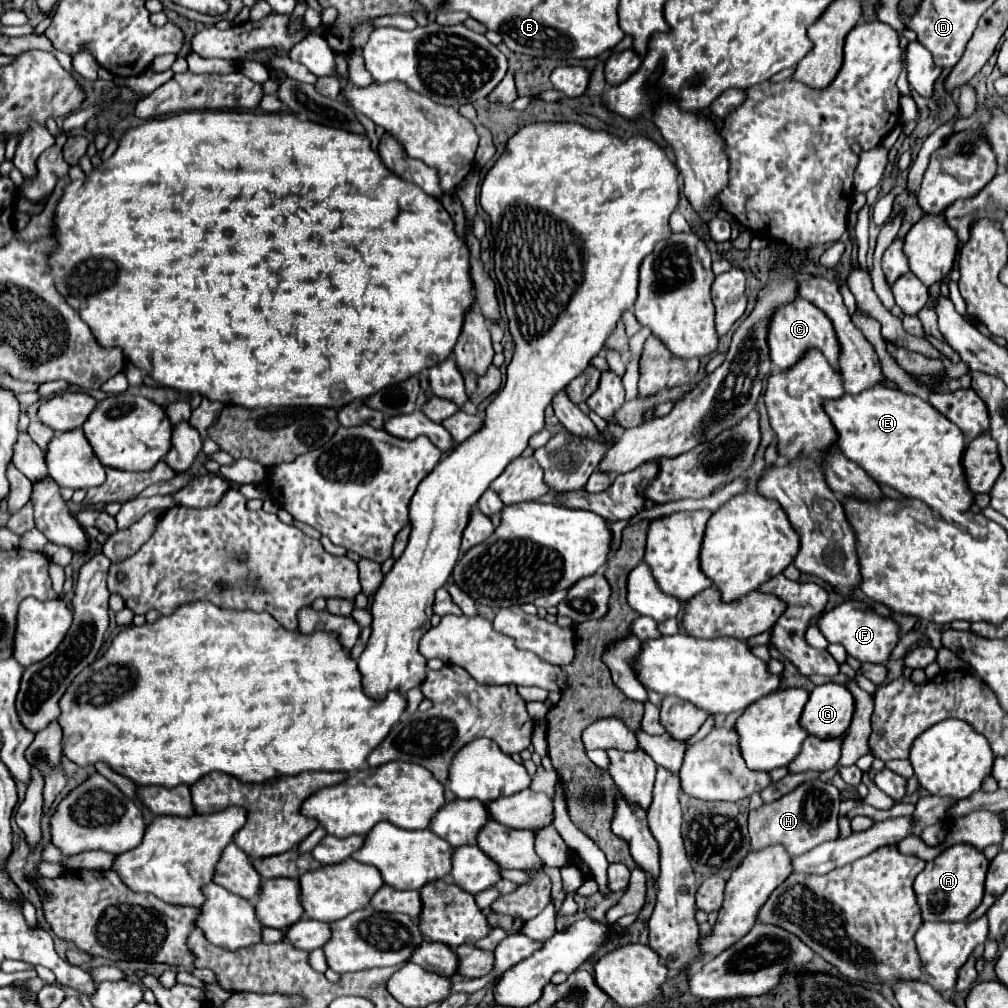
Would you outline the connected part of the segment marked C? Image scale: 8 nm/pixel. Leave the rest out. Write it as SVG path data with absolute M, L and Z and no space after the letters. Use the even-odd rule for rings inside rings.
M802 297L776 309L776 317L772 317L772 325L768 329L768 345L772 363L778 371L792 369L810 349L818 349L824 353L834 371L840 373L840 343L836 337L836 329L824 311L820 311L810 301L804 301Z

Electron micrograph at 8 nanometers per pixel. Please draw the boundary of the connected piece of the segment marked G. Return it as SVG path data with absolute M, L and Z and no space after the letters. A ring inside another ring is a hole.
M826 683L814 687L802 711L800 727L818 739L840 737L852 719L854 699L844 685Z

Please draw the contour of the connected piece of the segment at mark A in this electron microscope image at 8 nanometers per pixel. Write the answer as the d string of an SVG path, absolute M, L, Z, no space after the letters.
M952 845L936 861L926 863L926 869L914 881L914 893L922 921L966 921L966 917L982 901L986 871L988 859L984 853L976 853L976 849L970 845Z

